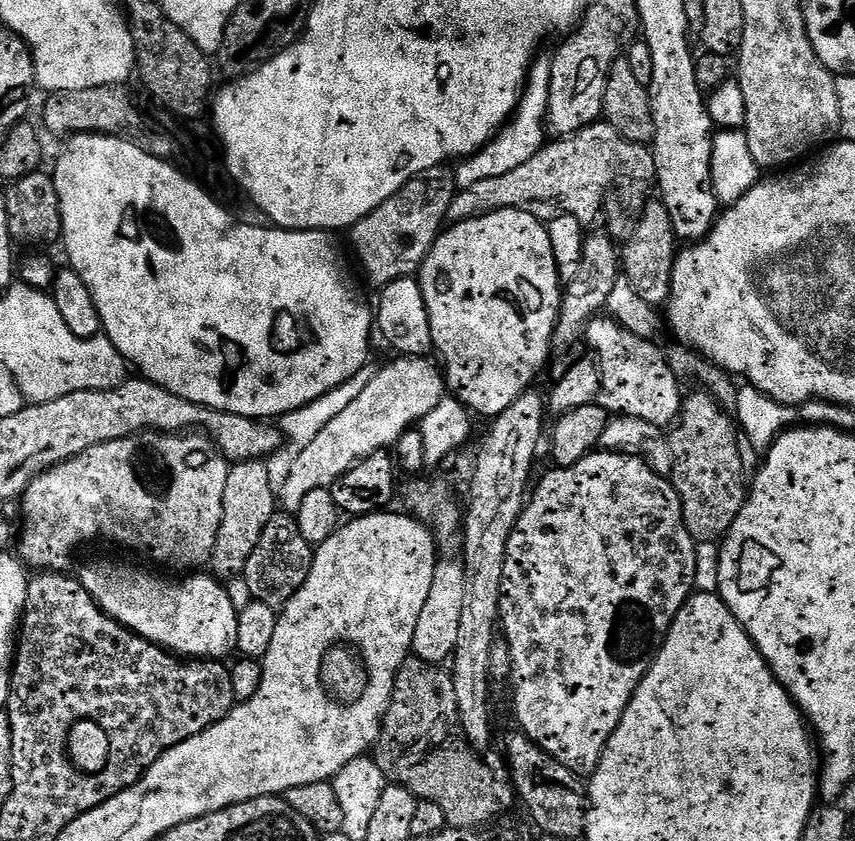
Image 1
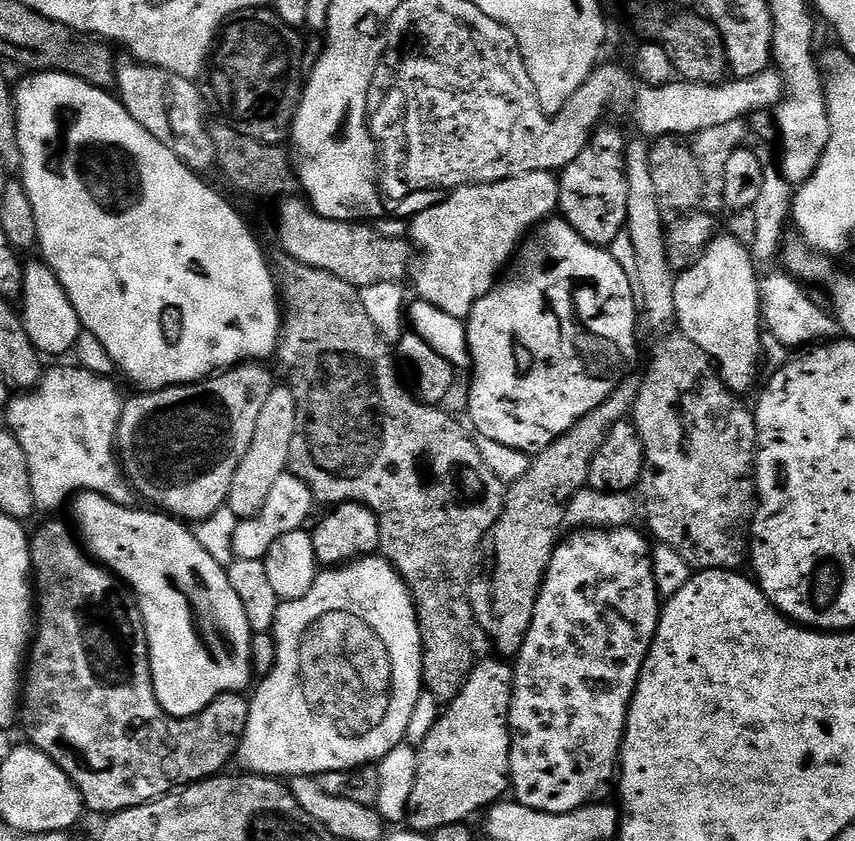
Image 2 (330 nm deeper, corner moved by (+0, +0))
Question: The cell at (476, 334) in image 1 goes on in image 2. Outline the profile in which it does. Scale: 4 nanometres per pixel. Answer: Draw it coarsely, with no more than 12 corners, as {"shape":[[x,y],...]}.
{"shape":[[549,218],[466,318],[468,416],[535,454],[636,360],[634,281]]}

